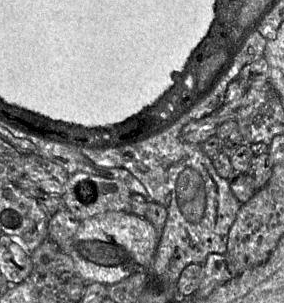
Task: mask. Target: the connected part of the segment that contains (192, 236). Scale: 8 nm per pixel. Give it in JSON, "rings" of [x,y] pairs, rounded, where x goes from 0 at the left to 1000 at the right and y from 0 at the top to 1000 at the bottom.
{"rings":[[[908,102],[894,106],[870,132],[856,162],[831,185],[817,221],[782,257],[764,287],[592,429],[514,462],[426,488],[377,495],[289,492],[285,498],[296,515],[313,521],[342,548],[370,554],[433,554],[451,561],[504,607],[521,634],[528,660],[588,690],[585,739],[563,779],[560,809],[525,894],[525,901],[542,911],[556,911],[567,921],[588,921],[620,937],[637,898],[665,871],[711,875],[732,842],[746,835],[796,842],[803,772],[852,673],[817,637],[803,597],[768,578],[746,541],[746,528],[715,502],[708,479],[648,469],[637,459],[637,436],[669,403],[746,376],[792,343],[803,281],[842,257],[845,238],[859,218],[930,188],[940,139],[944,132]]]}

